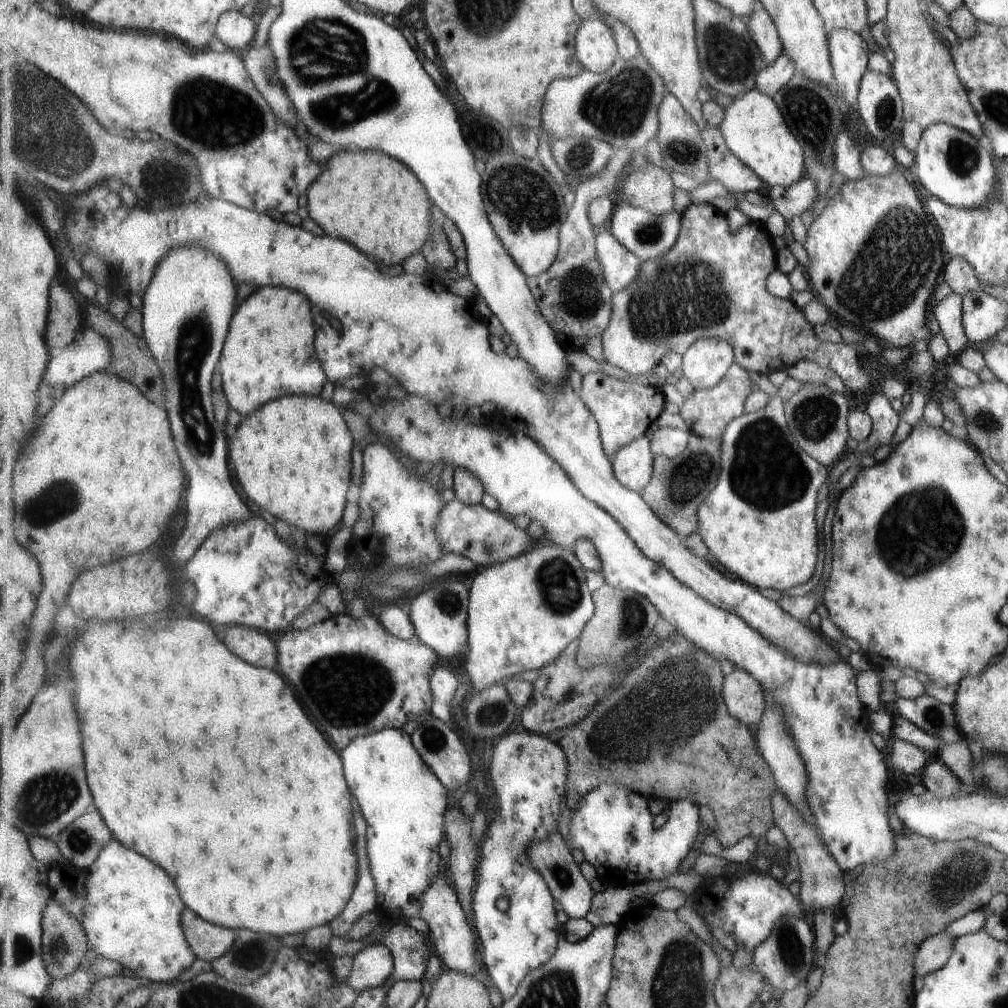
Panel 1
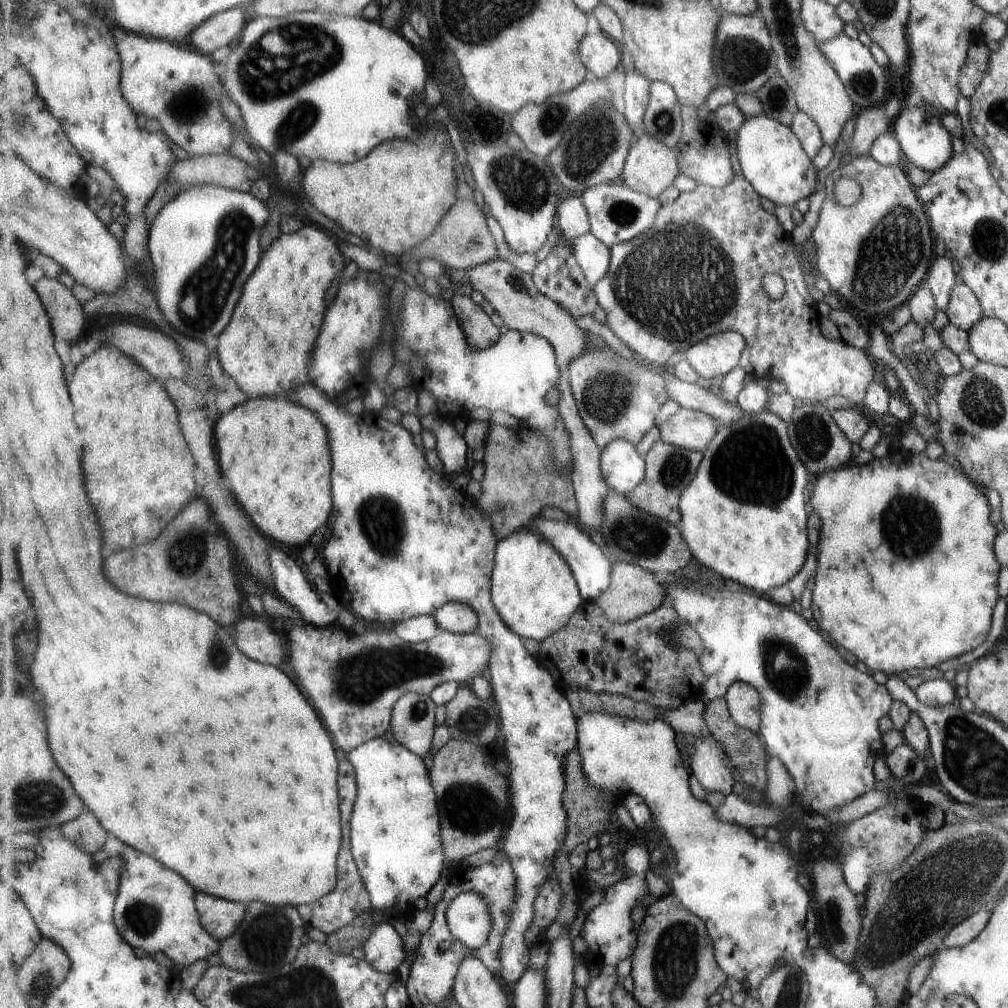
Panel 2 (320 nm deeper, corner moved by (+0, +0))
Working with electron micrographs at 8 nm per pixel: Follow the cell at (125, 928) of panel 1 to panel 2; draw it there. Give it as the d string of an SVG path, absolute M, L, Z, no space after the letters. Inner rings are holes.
M115 835L109 836L108 844L93 856L99 866L112 861L112 858L122 860L114 914L120 933L130 945L142 948L151 955L162 952L177 967L185 967L197 960L209 958L211 954L219 954L222 942L202 927L196 907L197 890L187 880L183 880L181 874L167 868L156 858L135 850Z

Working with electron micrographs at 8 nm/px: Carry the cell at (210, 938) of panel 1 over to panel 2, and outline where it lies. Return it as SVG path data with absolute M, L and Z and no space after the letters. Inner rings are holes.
M197 892L196 907L202 927L221 942L235 934L245 920L245 904L231 902L209 893Z

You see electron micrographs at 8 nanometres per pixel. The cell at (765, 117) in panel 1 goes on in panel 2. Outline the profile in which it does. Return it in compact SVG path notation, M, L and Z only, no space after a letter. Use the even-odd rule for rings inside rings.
M763 114L748 118L737 133L739 172L756 187L761 196L777 206L793 208L797 201L807 199L818 188L815 170L805 156L806 152L801 150L802 144L791 127Z

